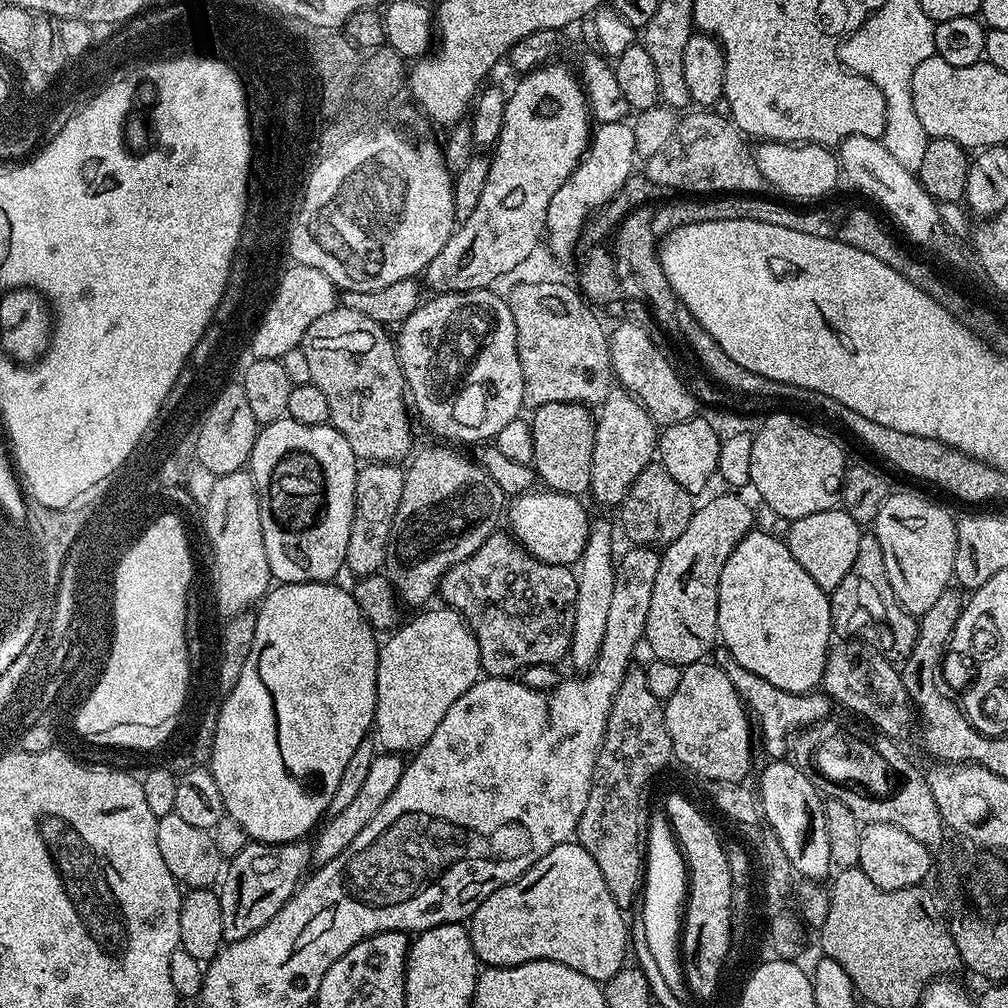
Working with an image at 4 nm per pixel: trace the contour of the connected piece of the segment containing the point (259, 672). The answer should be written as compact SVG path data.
M336 582L280 584L273 587L260 601L255 617L254 646L250 646L250 654L242 666L242 674L238 674L238 682L232 688L227 689L225 696L228 697L219 705L216 737L213 738L210 755L210 762L212 762L210 771L214 782L218 782L218 794L222 794L226 815L234 818L234 822L238 822L238 826L242 826L249 841L257 844L288 844L292 840L307 837L309 835L307 832L311 833L325 819L324 811L327 813L331 809L332 799L338 790L338 782L342 782L342 770L346 770L346 762L350 762L354 750L358 750L361 742L369 739L370 733L373 731L376 719L378 639L376 640L377 633L372 625L367 623L363 614L360 613L360 608L356 605L351 591L347 587L339 588Z

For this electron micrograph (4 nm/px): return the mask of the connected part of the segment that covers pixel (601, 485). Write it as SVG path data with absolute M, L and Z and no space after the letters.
M613 386L599 404L595 422L594 462L590 462L590 496L600 504L619 506L627 498L634 478L638 478L638 474L642 474L642 470L646 470L657 455L658 425L639 400L619 386Z

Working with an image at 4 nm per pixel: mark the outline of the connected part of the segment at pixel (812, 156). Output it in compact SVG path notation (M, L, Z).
M765 140L755 147L754 157L758 170L765 176L768 185L781 192L781 197L796 202L816 202L819 196L826 195L836 183L841 183L840 162L831 147L823 144L779 144L777 140Z

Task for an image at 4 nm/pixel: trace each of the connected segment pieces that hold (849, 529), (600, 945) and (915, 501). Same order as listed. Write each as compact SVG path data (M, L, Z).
M837 506L830 510L822 510L818 514L806 514L806 518L791 521L787 527L786 543L790 554L794 554L794 562L798 562L798 566L802 566L802 570L806 570L806 574L810 574L810 578L814 578L814 582L818 582L818 586L823 592L829 594L833 592L838 586L838 582L842 582L842 578L846 578L850 566L854 566L854 558L858 554L858 542L862 535L861 524L854 518L850 518L850 514L846 514L843 507Z
M569 842L554 846L554 850L550 850L546 858L534 862L526 874L494 890L494 894L478 906L466 927L481 965L509 968L535 960L553 960L562 966L570 966L570 970L578 970L578 974L586 974L586 978L603 982L614 978L614 974L626 964L628 924L624 916L618 902L614 902L614 894L610 894L610 886L606 886L606 878L602 878L602 870L598 870L598 862L586 854L581 844Z
M893 491L888 500L878 510L878 518L874 521L874 535L882 546L882 558L886 558L886 574L890 578L890 586L896 595L896 601L909 617L919 618L949 586L954 577L954 550L956 549L956 520L940 504L919 496L916 492Z

